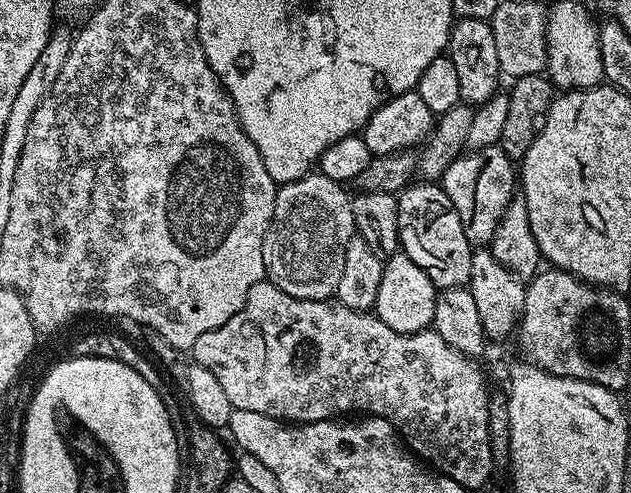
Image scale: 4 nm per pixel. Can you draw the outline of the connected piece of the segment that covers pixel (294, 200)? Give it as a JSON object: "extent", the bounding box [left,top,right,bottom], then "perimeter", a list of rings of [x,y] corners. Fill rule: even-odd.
{"extent":[264,173,356,299],"perimeter":[[[320,173],[302,175],[275,190],[272,221],[264,237],[264,265],[266,279],[284,293],[297,299],[329,299],[337,292],[340,273],[344,273],[344,253],[348,249],[348,241],[356,235],[350,204],[352,195],[346,191],[349,190],[343,184]]]}

